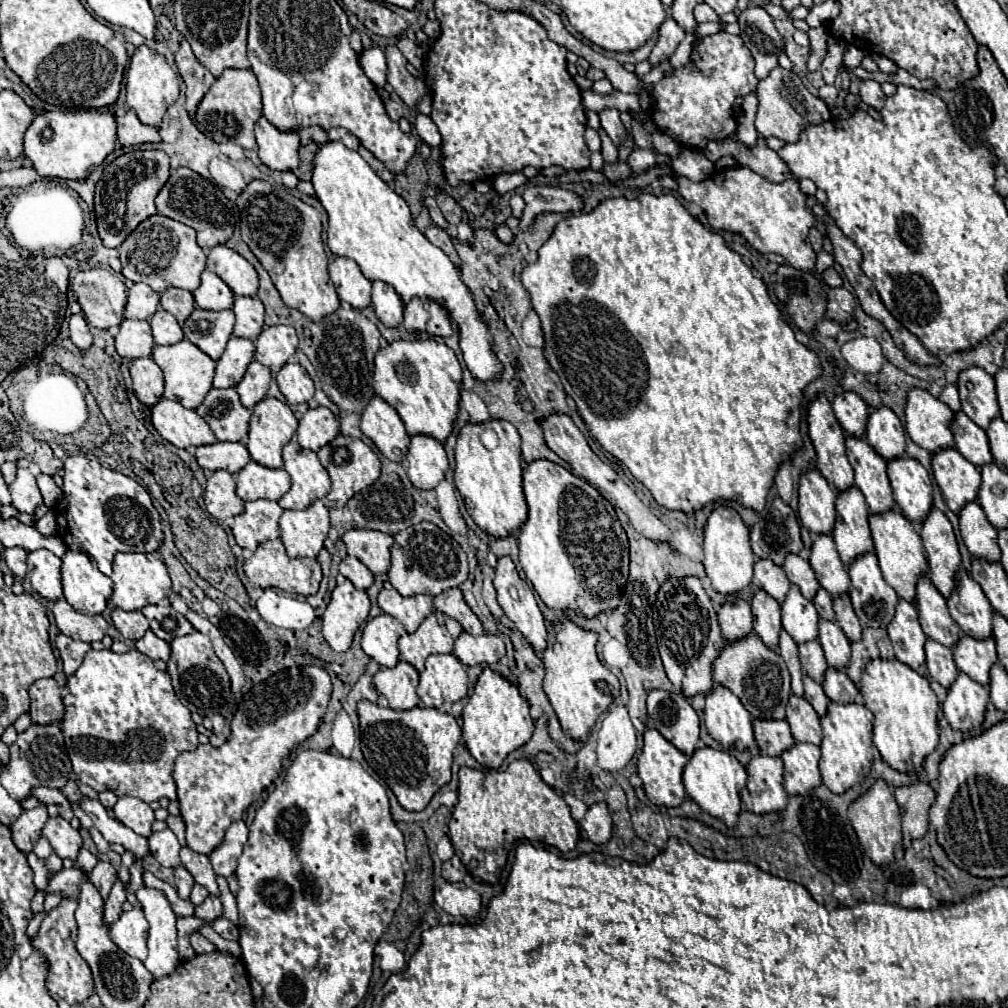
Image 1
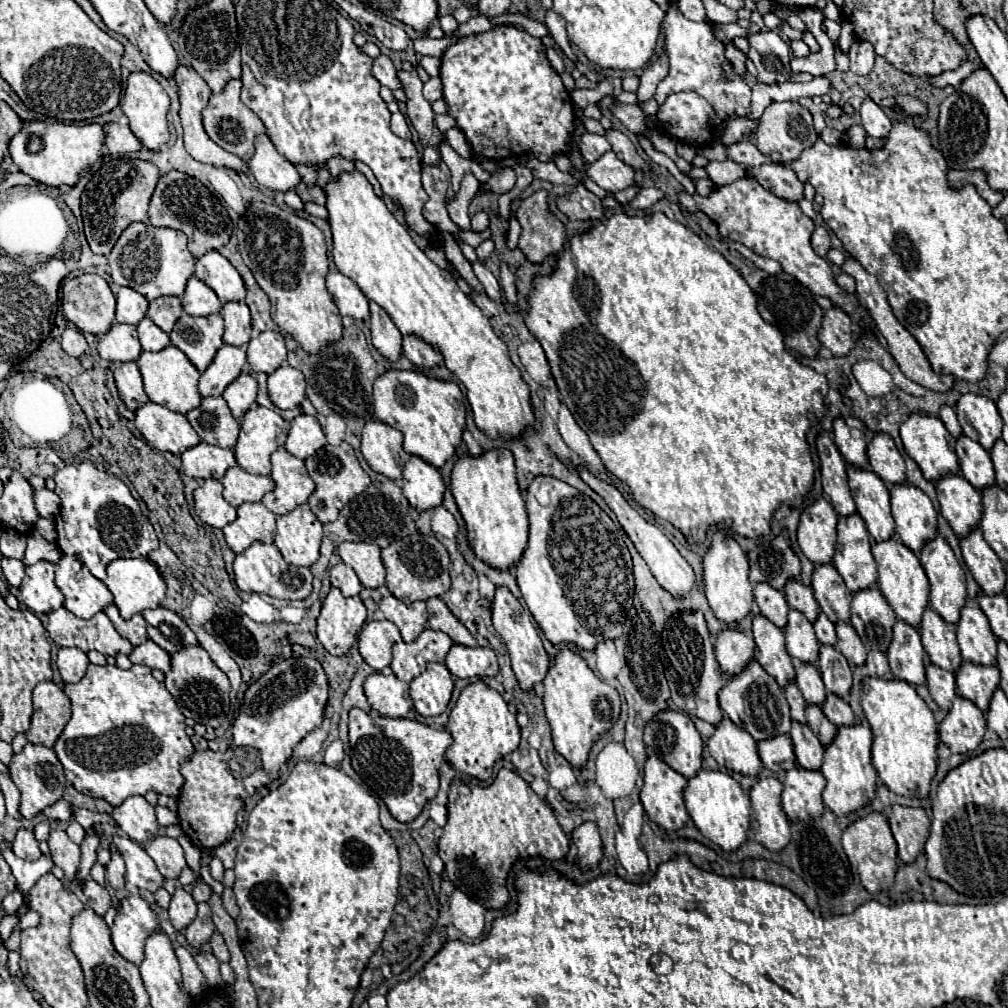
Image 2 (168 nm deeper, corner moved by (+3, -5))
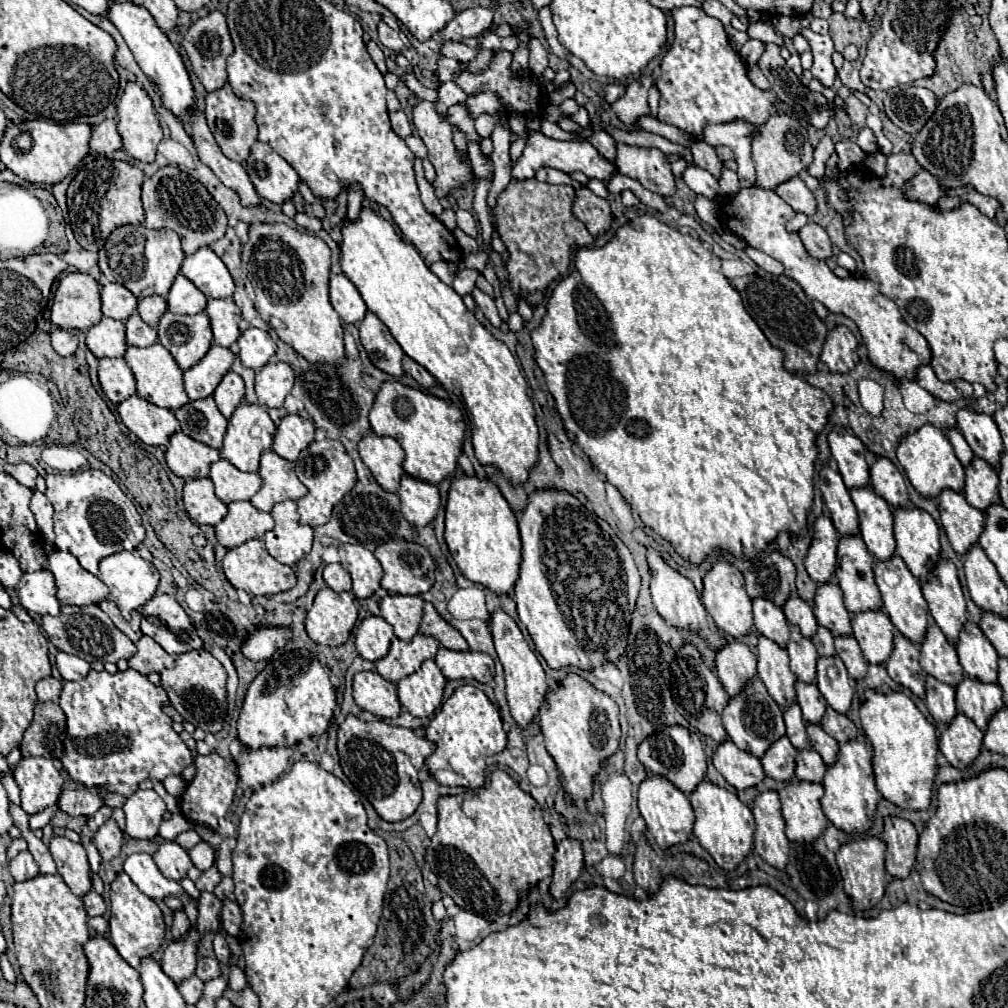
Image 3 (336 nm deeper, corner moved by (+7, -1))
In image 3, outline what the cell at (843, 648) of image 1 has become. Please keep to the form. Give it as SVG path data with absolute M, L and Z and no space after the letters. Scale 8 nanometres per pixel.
M821 656L817 660L817 686L831 708L847 714L853 688L849 686L849 674L839 656Z

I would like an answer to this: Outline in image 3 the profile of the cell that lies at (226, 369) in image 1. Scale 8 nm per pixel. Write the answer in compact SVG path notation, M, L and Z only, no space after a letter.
M213 344L209 352L183 374L185 382L185 392L191 400L207 398L215 392L219 380L231 370L231 364L235 360L235 354L229 348Z

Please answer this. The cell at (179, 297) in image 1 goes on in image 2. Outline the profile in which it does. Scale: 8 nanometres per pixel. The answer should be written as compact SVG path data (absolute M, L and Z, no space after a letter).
M159 296L157 300L153 300L149 304L147 316L163 330L163 332L171 332L173 324L177 322L177 318L181 316L183 308L179 298L175 296Z

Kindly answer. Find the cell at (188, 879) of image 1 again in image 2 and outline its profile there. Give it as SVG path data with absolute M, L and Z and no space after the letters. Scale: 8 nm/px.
M177 888L177 892L171 898L171 904L169 904L171 924L175 926L175 930L183 932L193 922L195 916L197 916L197 904L195 904L193 896L187 894L183 888Z

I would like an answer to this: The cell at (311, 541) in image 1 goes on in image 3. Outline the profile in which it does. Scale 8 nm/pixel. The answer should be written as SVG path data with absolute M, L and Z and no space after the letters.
M293 500L275 504L271 516L275 528L265 534L265 548L281 564L293 566L311 552L313 528L299 522L297 502Z

